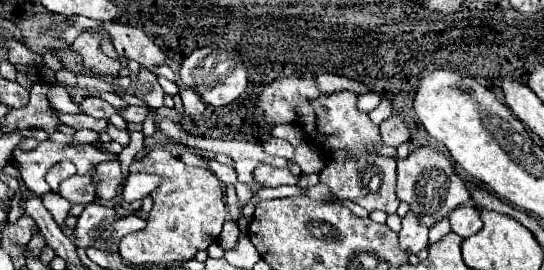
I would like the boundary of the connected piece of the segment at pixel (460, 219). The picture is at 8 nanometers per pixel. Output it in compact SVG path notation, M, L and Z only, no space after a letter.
M459 206L457 210L453 210L453 214L449 214L449 222L451 230L461 238L473 236L481 230L481 220L477 210L473 210L473 206Z

